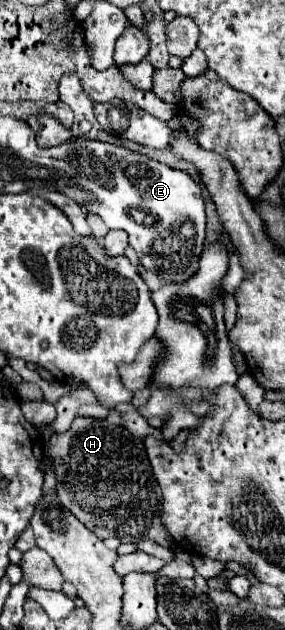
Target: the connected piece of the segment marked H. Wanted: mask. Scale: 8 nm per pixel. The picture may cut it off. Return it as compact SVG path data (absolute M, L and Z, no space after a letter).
M75 418L65 434L53 434L45 442L45 454L53 460L59 502L101 540L115 536L123 544L155 540L173 546L161 524L161 488L151 472L143 438L133 438L123 426L111 426L107 420Z

